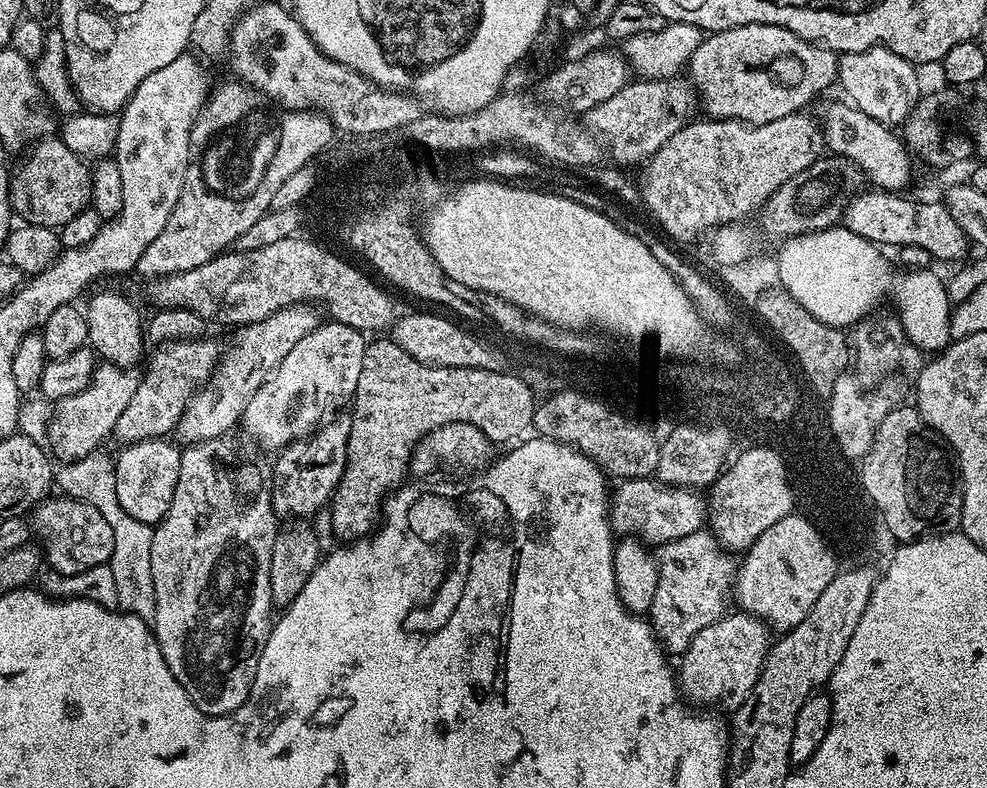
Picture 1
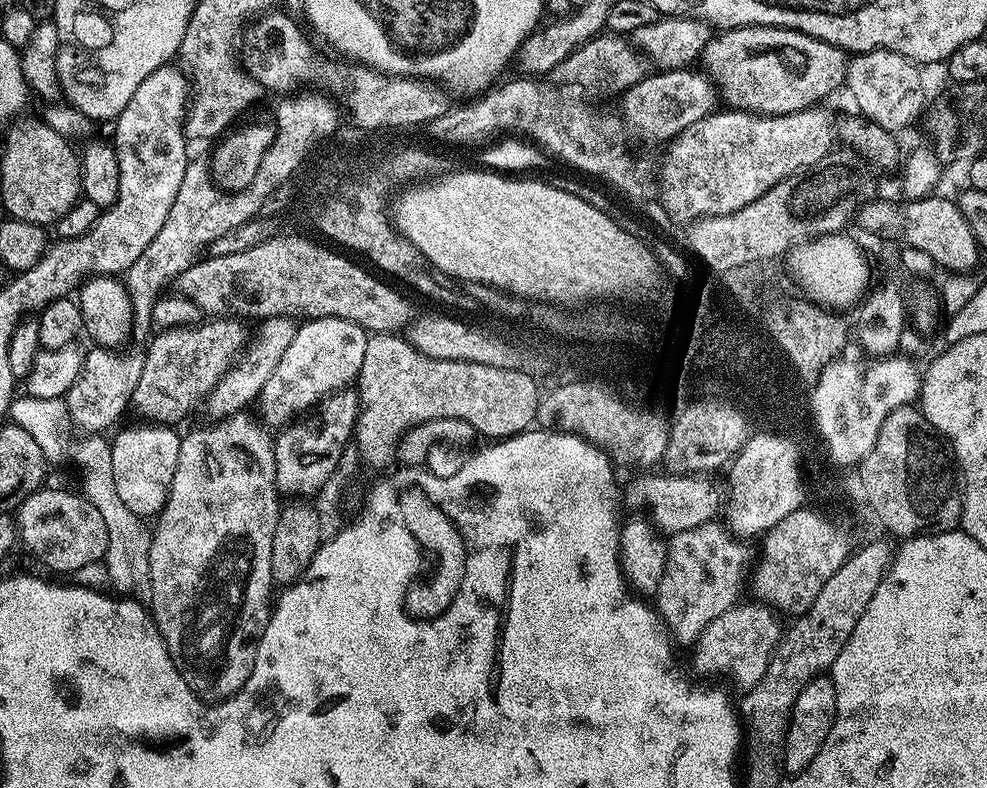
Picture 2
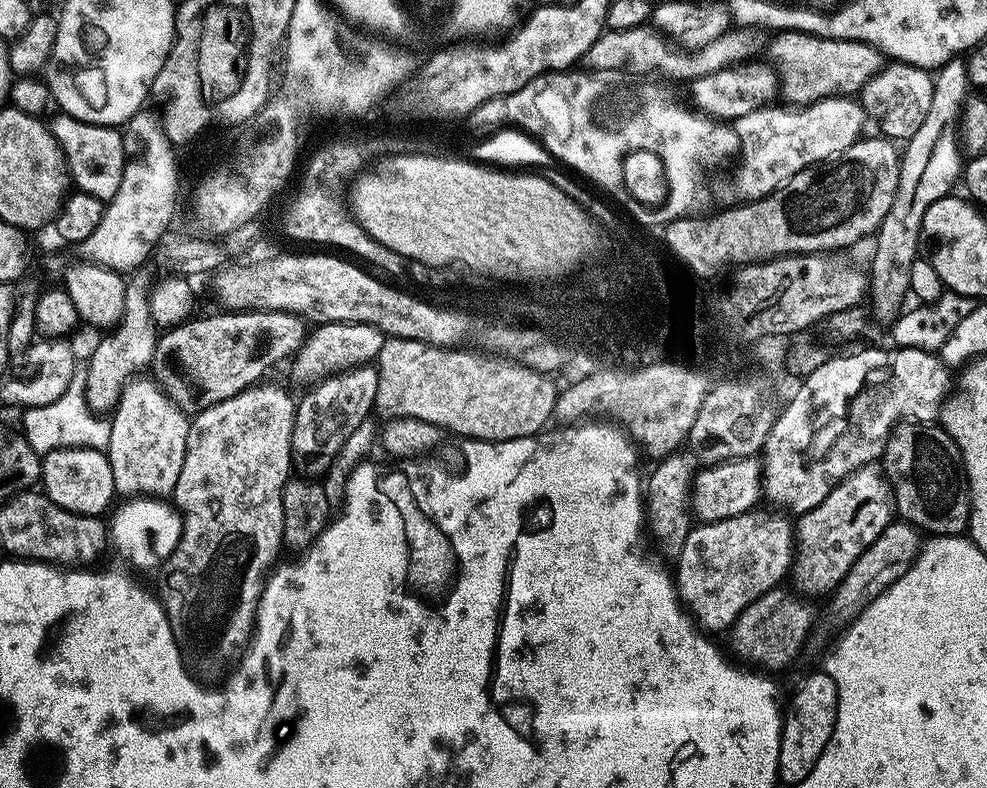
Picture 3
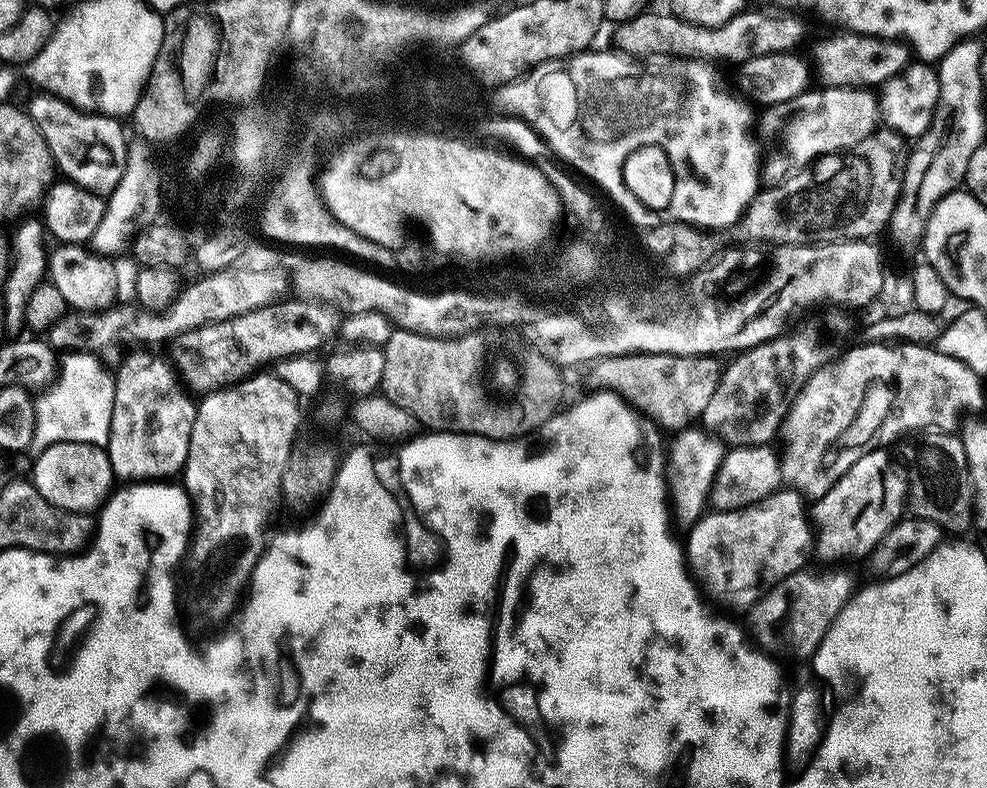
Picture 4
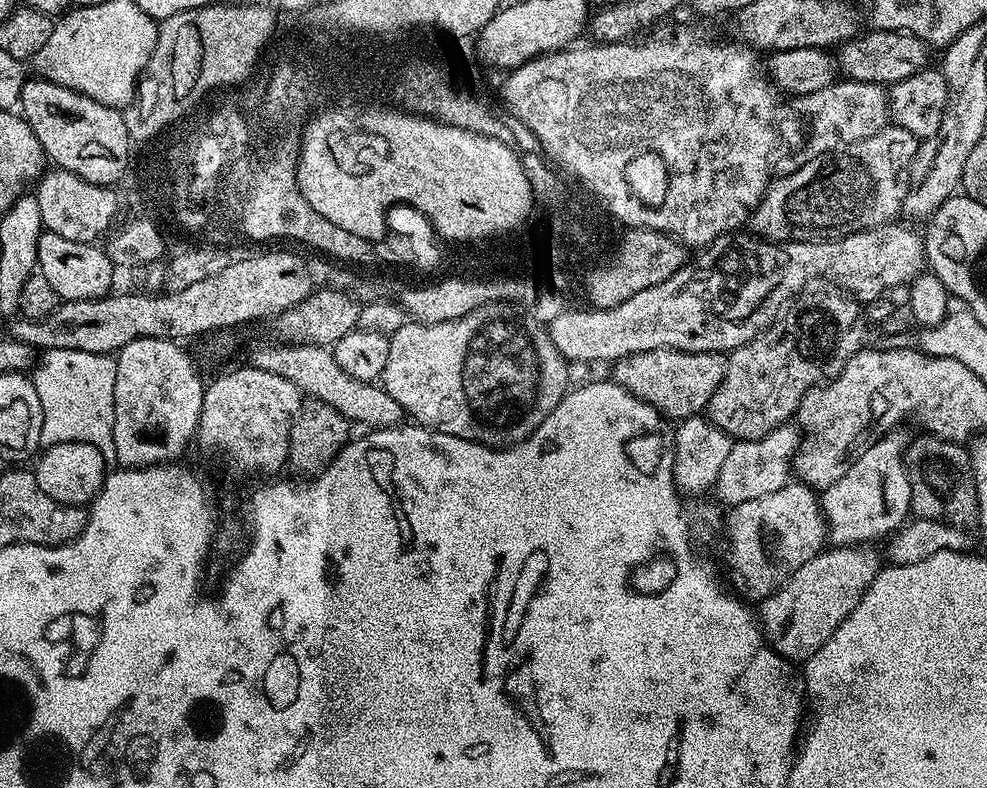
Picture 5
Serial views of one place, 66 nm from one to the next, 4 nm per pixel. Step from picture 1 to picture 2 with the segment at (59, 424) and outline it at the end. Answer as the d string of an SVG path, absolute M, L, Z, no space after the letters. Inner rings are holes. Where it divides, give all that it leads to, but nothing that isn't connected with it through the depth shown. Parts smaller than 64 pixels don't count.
M92 346L89 347L87 351L84 352L84 365L82 366L82 370L78 374L78 378L74 382L74 386L71 390L68 391L66 397L66 403L68 406L68 413L71 416L73 423L79 428L82 429L85 433L88 434L104 434L107 433L109 430L108 427L111 424L116 424L119 422L120 419L124 416L124 411L127 408L130 408L132 404L132 395L134 394L134 390L138 386L138 378L142 378L142 366L144 365L144 352L138 350L138 352L120 352L124 350L117 350L116 348L101 348L99 346Z

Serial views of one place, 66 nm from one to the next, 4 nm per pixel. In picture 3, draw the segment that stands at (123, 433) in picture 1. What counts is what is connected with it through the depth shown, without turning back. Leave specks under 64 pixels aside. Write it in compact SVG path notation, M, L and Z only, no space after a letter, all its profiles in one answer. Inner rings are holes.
M289 312L217 313L217 316L197 315L185 324L167 329L156 341L150 365L151 371L156 371L154 380L188 414L222 402L243 388L251 388L271 364L287 361L306 339L305 321Z

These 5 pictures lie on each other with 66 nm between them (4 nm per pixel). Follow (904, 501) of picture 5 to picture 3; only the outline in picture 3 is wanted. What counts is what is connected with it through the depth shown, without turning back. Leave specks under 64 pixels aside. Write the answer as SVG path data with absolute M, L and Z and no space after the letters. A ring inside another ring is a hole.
M869 463L845 477L836 488L830 490L830 494L826 494L821 504L814 506L814 510L803 513L797 520L800 521L795 521L794 524L794 555L790 567L790 580L792 578L801 588L799 591L805 597L820 596L823 592L831 593L840 583L840 579L848 573L850 566L878 538L878 534L882 534L882 530L886 530L886 526L893 523L894 508L890 503L890 486L881 469L875 463Z

